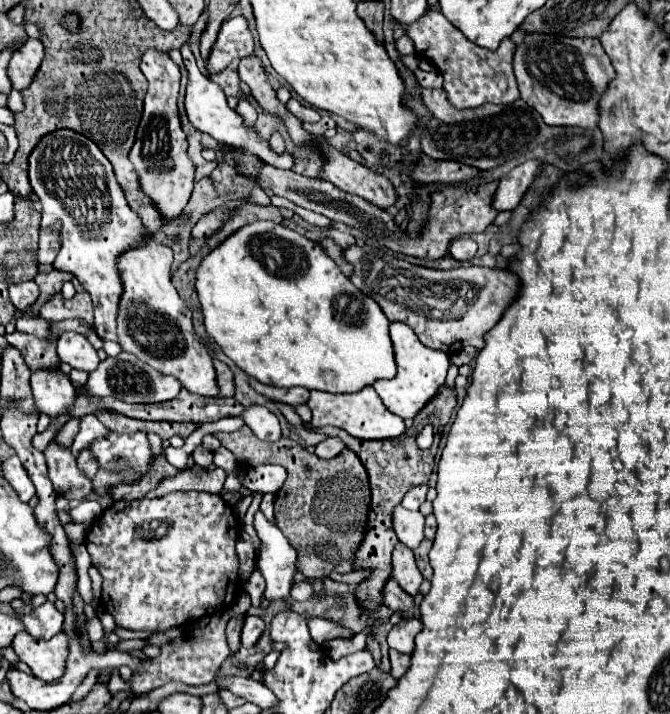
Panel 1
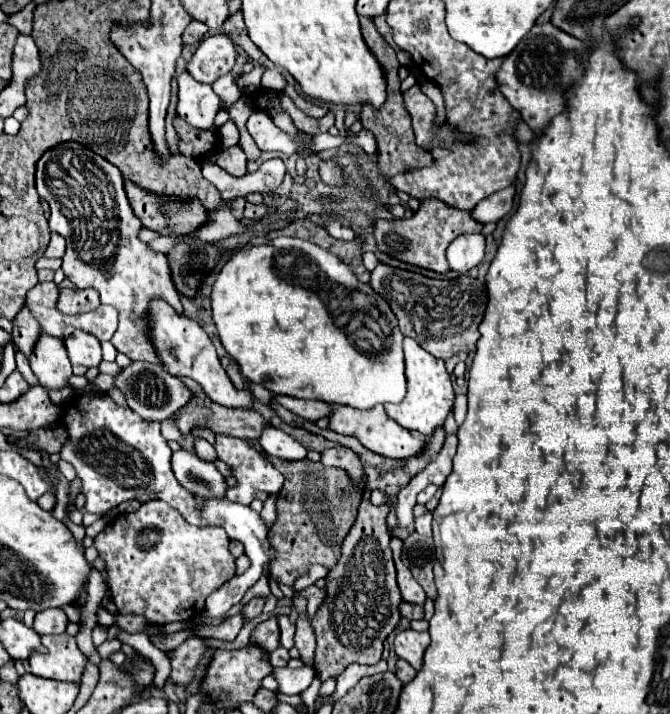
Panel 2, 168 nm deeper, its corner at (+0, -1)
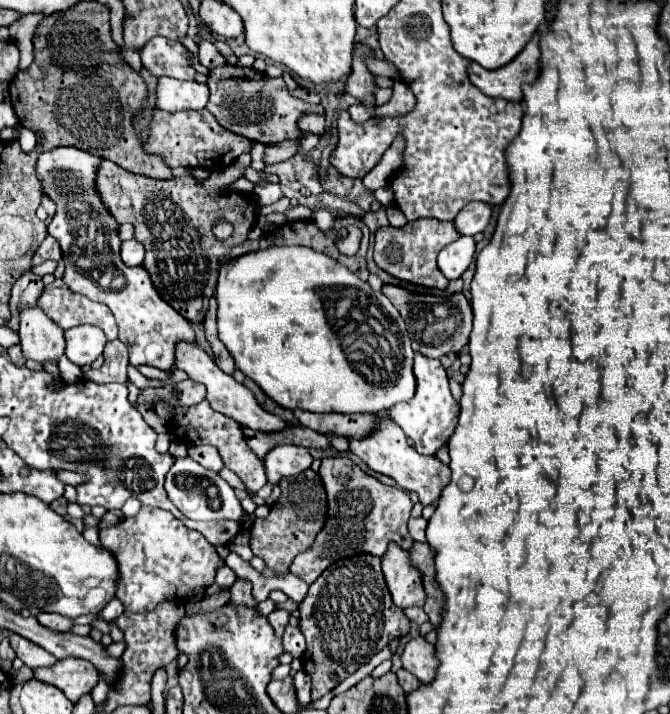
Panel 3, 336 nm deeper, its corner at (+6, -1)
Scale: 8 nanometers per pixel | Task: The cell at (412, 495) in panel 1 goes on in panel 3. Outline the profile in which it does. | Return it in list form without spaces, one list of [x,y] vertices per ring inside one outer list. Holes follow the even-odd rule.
[[[382,419],[378,423],[378,431],[368,439],[350,439],[350,451],[358,455],[370,469],[392,477],[398,487],[406,491],[416,491],[422,505],[432,505],[434,501],[438,501],[442,489],[450,483],[450,467],[436,457],[420,455],[414,447],[410,447],[404,431],[396,423],[392,423],[392,419]]]

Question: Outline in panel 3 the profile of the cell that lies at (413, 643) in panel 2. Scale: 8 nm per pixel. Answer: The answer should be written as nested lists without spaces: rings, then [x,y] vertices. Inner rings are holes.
[[[430,631],[426,639],[422,637],[412,639],[402,653],[404,669],[420,677],[422,683],[430,683],[436,677],[436,667],[440,665],[434,653],[434,643],[436,643],[436,631]]]

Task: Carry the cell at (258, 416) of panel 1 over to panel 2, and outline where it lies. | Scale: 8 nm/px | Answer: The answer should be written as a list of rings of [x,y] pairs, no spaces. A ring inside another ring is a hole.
[[[274,425],[266,427],[266,431],[262,431],[262,439],[258,439],[258,441],[268,455],[288,459],[288,461],[306,457],[306,449],[298,441],[294,441],[288,433],[284,433],[282,429],[278,429]]]

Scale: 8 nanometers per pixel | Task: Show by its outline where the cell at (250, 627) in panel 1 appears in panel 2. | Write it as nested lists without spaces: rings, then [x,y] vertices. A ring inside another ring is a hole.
[[[272,617],[272,619],[266,619],[266,621],[258,623],[256,629],[250,635],[250,643],[256,643],[264,651],[272,653],[280,645],[280,629],[278,629],[276,619]]]

